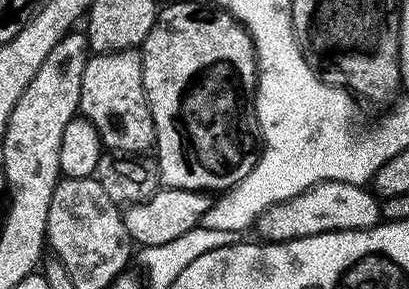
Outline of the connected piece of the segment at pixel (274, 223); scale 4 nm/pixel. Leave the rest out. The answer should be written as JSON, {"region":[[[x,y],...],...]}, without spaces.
{"region":[[[329,179],[268,207],[256,218],[254,231],[265,243],[289,243],[291,239],[314,237],[327,231],[369,231],[381,222],[379,198],[365,186]]]}

